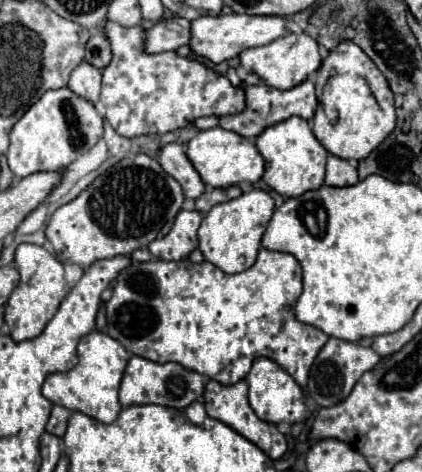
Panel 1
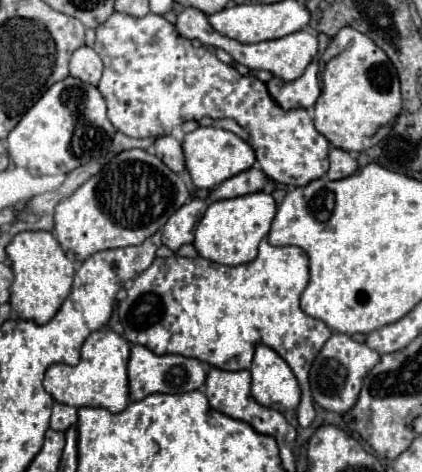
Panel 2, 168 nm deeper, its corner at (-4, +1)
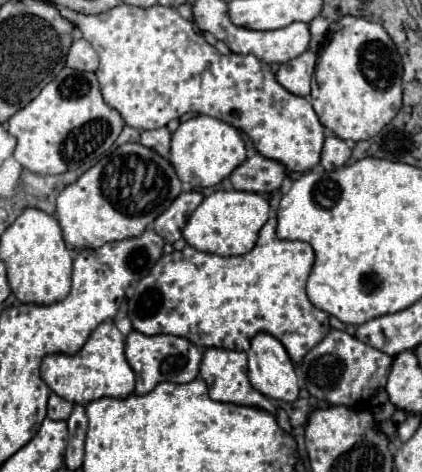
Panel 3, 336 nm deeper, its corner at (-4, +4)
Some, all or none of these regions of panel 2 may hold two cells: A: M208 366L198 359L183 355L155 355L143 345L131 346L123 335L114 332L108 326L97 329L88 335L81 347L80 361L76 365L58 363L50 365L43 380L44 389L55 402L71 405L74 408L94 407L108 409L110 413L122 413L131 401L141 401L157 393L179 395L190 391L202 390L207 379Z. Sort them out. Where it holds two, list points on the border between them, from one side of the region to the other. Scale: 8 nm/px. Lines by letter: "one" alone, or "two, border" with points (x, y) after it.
A: two, border (131, 346), (126, 367), (128, 397), (131, 400)

